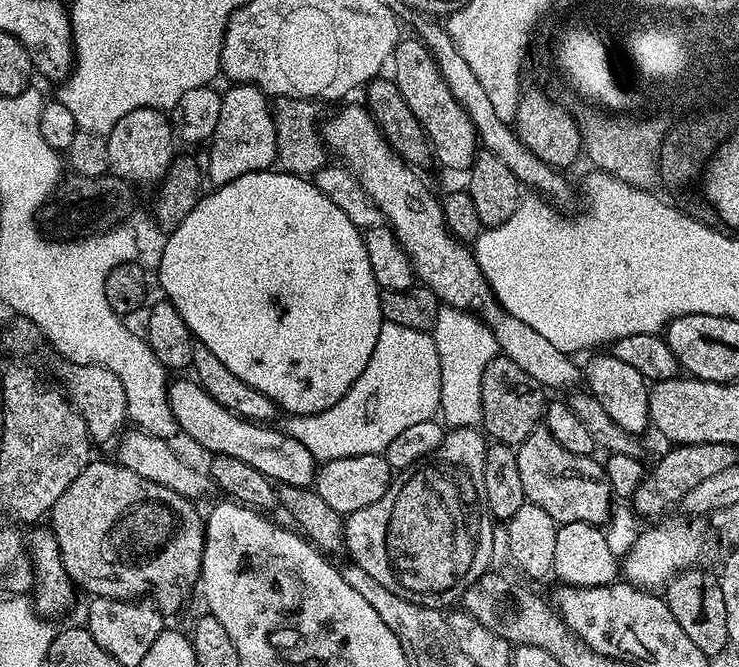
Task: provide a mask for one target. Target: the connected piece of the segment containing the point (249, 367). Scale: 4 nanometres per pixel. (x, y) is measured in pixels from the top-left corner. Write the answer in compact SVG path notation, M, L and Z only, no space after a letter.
M283 170L251 172L242 178L234 178L234 182L213 187L211 191L201 196L198 206L194 206L194 210L190 210L190 214L186 214L186 222L182 222L182 226L178 226L173 232L167 233L165 240L168 241L165 242L164 253L160 256L160 288L164 291L161 293L175 306L178 314L182 314L182 318L186 322L186 326L192 331L193 337L199 343L204 344L206 350L210 350L210 354L214 354L214 358L218 358L218 362L225 364L226 370L230 370L230 374L242 378L242 382L246 382L246 386L254 386L254 390L266 394L266 398L270 398L285 413L293 416L313 416L322 410L333 408L346 394L346 390L350 390L350 386L354 386L354 382L358 382L358 374L362 374L362 370L366 370L366 366L370 362L370 354L374 354L374 346L378 342L382 323L380 314L380 293L382 289L374 282L374 270L370 270L370 258L366 255L366 246L361 229L356 228L354 222L350 222L350 218L346 218L346 214L342 214L342 210L338 210L338 206L334 206L334 202L330 202L330 198L326 198L326 194L322 194L322 190L318 190L318 186L311 179L292 176Z

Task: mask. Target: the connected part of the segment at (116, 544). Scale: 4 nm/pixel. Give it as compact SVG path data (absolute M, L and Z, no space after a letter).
M89 459L88 465L82 470L82 474L78 474L78 478L74 478L74 482L70 482L70 486L66 486L62 498L58 498L58 502L54 502L50 513L50 521L52 520L51 535L60 547L60 557L66 574L79 591L81 588L82 591L89 592L89 597L92 598L105 596L115 600L131 600L133 602L140 602L147 598L155 607L160 609L161 613L169 614L168 612L178 611L187 602L192 587L195 589L200 579L200 567L204 557L205 517L202 512L196 509L199 507L193 501L187 500L184 496L179 496L172 488L162 486L158 482L150 482L146 478L142 478L142 474L134 474L134 470L123 468L122 465L113 462L111 459L109 459L110 461L96 459Z

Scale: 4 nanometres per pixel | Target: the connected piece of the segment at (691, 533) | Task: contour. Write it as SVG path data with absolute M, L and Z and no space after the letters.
M704 518L684 520L639 533L633 548L622 558L622 576L627 583L645 590L660 590L676 573L701 563L700 559L708 552L709 521Z

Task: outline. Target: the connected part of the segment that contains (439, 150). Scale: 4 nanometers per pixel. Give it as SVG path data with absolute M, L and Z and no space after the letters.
M418 38L401 39L397 44L395 52L392 54L390 61L390 72L394 77L398 90L402 90L402 98L406 98L406 106L410 106L410 110L414 110L414 118L418 118L418 122L423 126L424 133L427 134L429 142L432 144L432 154L437 165L441 164L444 168L453 168L460 174L467 173L472 167L472 160L478 151L478 141L476 139L476 131L470 122L470 118L466 114L466 110L462 110L462 106L454 98L454 94L450 94L449 87L442 78L439 66L434 62L434 58L430 54L428 47L425 46Z

